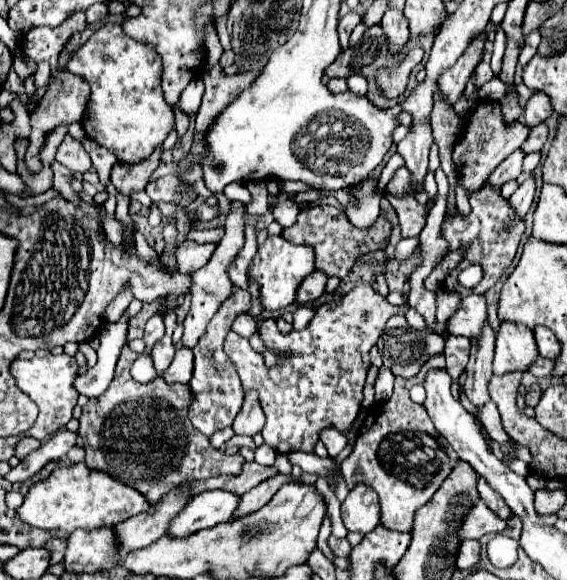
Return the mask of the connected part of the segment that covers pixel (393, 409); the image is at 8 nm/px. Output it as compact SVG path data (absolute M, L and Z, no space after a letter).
M441 353L429 358L413 378L395 378L393 396L387 402L377 402L369 408L367 418L359 428L353 452L341 462L341 472L349 490L357 484L367 484L377 492L381 504L381 524L389 530L411 532L415 510L431 500L439 484L459 462L455 450L447 444L447 440L443 440L443 436L439 436L439 432L435 432L425 408L409 400L409 388L413 384L423 382L431 369L445 366L445 355Z

